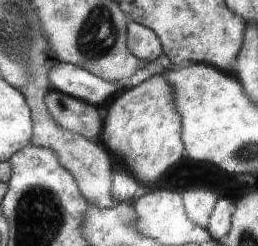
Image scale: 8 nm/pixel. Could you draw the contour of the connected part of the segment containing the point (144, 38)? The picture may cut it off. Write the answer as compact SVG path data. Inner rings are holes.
M129 22L127 31L127 46L131 53L142 63L149 63L150 67L163 53L163 45L158 35L148 27L134 22Z

